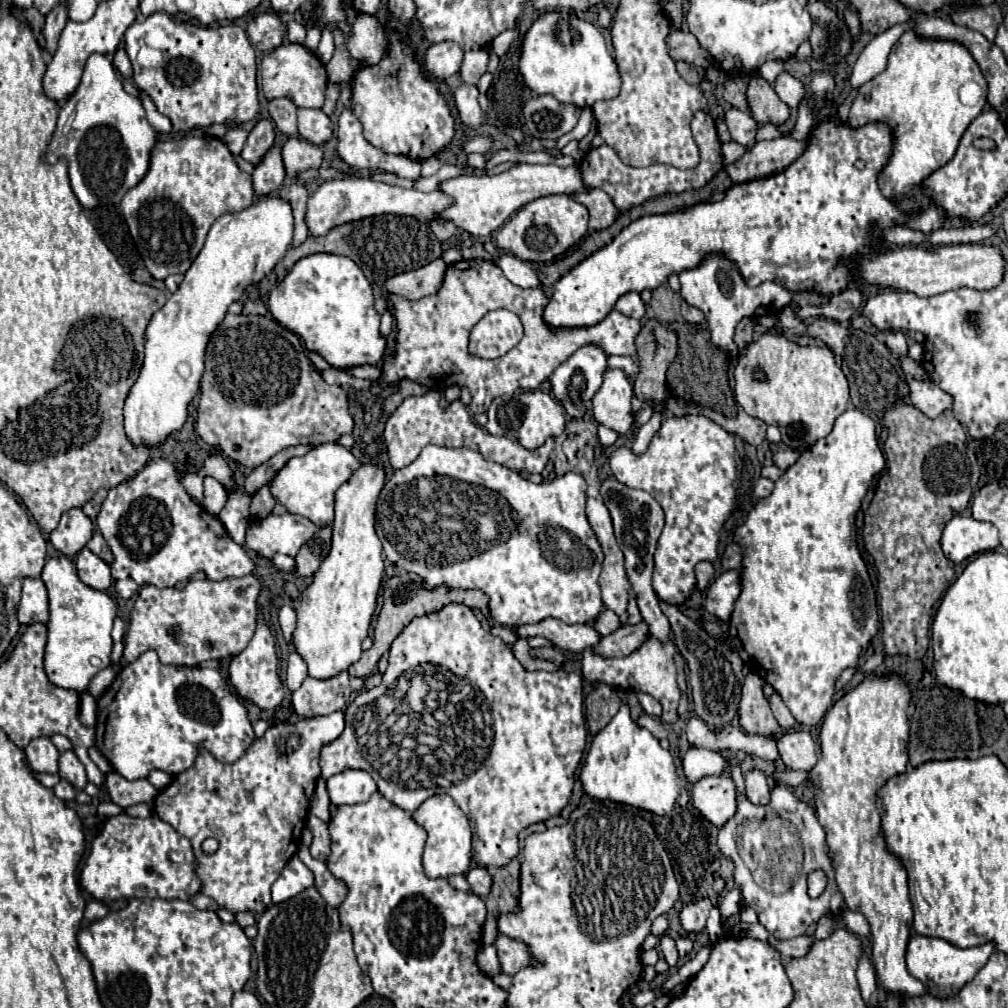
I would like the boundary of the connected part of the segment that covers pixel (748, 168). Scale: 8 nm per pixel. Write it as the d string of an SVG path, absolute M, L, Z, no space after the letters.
M791 137L761 141L725 169L733 183L745 183L751 179L769 177L773 173L783 171L803 151L805 151L805 141L795 141Z

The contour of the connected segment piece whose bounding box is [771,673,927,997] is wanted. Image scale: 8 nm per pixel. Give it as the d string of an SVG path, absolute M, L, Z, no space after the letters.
M883 675L883 677L867 677L855 689L847 691L825 715L821 725L821 757L811 771L803 773L785 773L785 769L773 771L775 785L797 787L803 785L805 779L811 779L815 785L815 813L825 829L829 853L835 863L835 879L845 897L845 905L851 911L857 911L867 917L873 935L873 961L879 975L879 981L885 991L901 993L901 995L927 995L927 989L921 981L909 975L905 967L905 949L911 937L913 925L913 909L909 901L907 887L907 871L903 863L891 855L889 851L875 851L873 839L879 833L881 817L877 811L877 791L885 785L889 777L895 777L907 769L907 743L909 743L909 719L907 707L911 701L911 687L903 675Z

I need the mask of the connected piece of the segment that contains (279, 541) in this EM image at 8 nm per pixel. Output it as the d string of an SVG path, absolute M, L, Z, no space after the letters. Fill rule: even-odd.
M269 515L261 521L251 521L247 527L247 549L271 559L275 553L295 557L299 547L317 533L317 525L299 515Z

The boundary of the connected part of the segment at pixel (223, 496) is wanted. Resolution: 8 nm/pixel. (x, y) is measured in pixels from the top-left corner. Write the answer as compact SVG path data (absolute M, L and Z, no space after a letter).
M205 477L205 493L203 493L205 497L203 497L203 507L209 511L209 513L213 513L213 515L219 515L219 511L223 509L223 505L225 505L225 501L227 501L227 491L225 491L225 487L217 481L217 479L213 479L213 477Z

